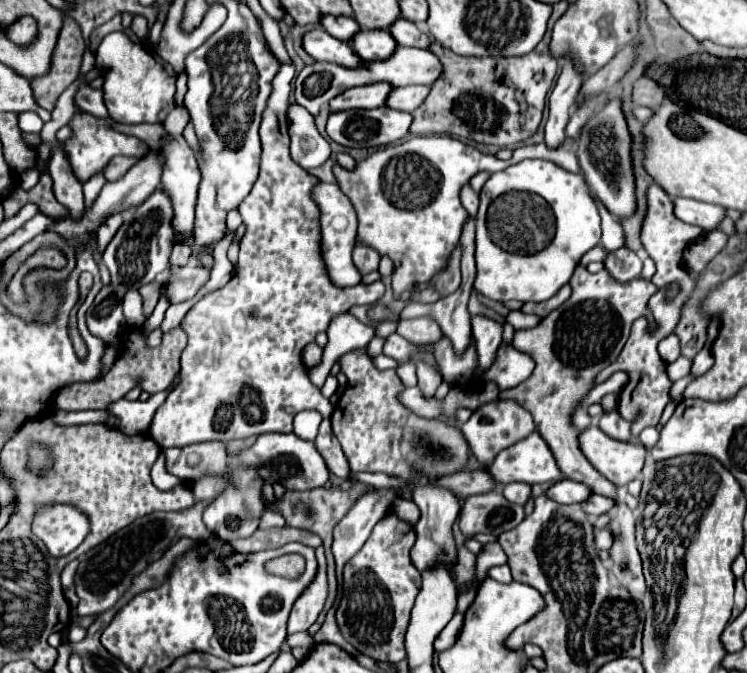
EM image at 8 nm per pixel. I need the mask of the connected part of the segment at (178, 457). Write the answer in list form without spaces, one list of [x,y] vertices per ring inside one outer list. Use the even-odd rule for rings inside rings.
[[[293,432],[261,434],[251,448],[241,450],[237,456],[231,456],[223,442],[201,442],[181,448],[167,448],[165,458],[167,472],[179,480],[199,480],[203,476],[223,476],[227,480],[225,490],[203,512],[205,526],[223,542],[247,538],[257,530],[265,502],[263,498],[249,498],[249,492],[259,490],[265,482],[281,484],[287,490],[311,490],[323,486],[329,478],[325,460],[317,452],[315,444],[297,438]]]

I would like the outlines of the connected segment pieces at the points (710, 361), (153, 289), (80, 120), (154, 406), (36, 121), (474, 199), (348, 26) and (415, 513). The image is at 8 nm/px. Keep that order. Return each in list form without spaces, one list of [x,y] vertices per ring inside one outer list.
[[[704,346],[704,348],[693,358],[691,364],[691,376],[703,376],[711,366],[714,364],[714,358],[711,353],[711,346]]]
[[[151,282],[147,286],[141,286],[139,288],[141,296],[143,296],[143,304],[145,304],[145,314],[151,316],[157,300],[159,300],[159,282]]]
[[[77,112],[69,126],[73,128],[73,136],[71,140],[65,142],[65,152],[69,156],[69,162],[71,162],[71,168],[75,172],[75,176],[85,182],[87,178],[91,178],[95,172],[103,172],[105,164],[113,158],[113,156],[145,156],[145,152],[149,150],[145,142],[141,142],[139,138],[135,136],[127,136],[127,134],[121,134],[121,132],[115,132],[109,128],[113,120],[99,120],[87,112]]]
[[[170,388],[153,394],[149,400],[128,401],[125,398],[109,405],[111,414],[120,418],[119,430],[128,436],[146,431],[159,406],[166,400]]]
[[[21,112],[19,114],[19,128],[23,132],[41,132],[43,122],[35,112]]]
[[[467,184],[467,186],[463,186],[463,190],[461,190],[461,202],[463,202],[465,210],[469,212],[469,216],[471,216],[471,218],[475,218],[477,208],[479,208],[479,194],[475,194],[475,192],[471,190],[471,186],[469,186],[469,184]]]
[[[327,14],[325,18],[321,18],[319,26],[325,32],[329,32],[331,36],[335,36],[337,40],[345,40],[345,42],[349,42],[359,32],[359,24],[347,16],[329,16]]]
[[[397,498],[391,506],[393,506],[395,514],[397,514],[401,520],[409,522],[409,524],[415,524],[415,522],[419,520],[419,516],[421,516],[421,512],[419,512],[419,508],[417,508],[417,504],[415,504],[415,502],[399,500],[399,498]]]

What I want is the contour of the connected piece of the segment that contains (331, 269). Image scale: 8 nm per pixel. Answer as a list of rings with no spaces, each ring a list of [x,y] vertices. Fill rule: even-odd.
[[[319,182],[313,188],[313,200],[317,202],[321,216],[319,216],[319,226],[321,226],[321,258],[325,262],[329,280],[335,286],[341,288],[349,288],[361,282],[361,274],[357,272],[357,268],[353,266],[351,260],[351,252],[355,248],[355,236],[357,236],[357,214],[353,210],[353,204],[349,202],[349,198],[341,192],[341,188],[337,184],[327,184],[327,182]]]

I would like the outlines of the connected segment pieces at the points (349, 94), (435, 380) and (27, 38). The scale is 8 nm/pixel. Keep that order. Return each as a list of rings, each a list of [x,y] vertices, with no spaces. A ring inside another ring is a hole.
[[[377,82],[371,86],[357,86],[357,88],[349,88],[347,92],[343,92],[341,96],[333,98],[329,102],[331,112],[341,112],[341,110],[357,110],[357,108],[379,108],[385,106],[387,94],[391,92],[391,86],[385,82]]]
[[[417,362],[417,386],[425,398],[433,398],[437,386],[441,384],[441,376],[427,364]]]
[[[25,16],[25,18],[19,18],[9,30],[7,30],[7,36],[9,36],[9,40],[13,40],[15,44],[29,44],[29,42],[33,42],[35,40],[35,36],[37,36],[37,30],[35,30],[37,26],[35,26],[35,20],[33,18],[29,18],[29,16]]]

